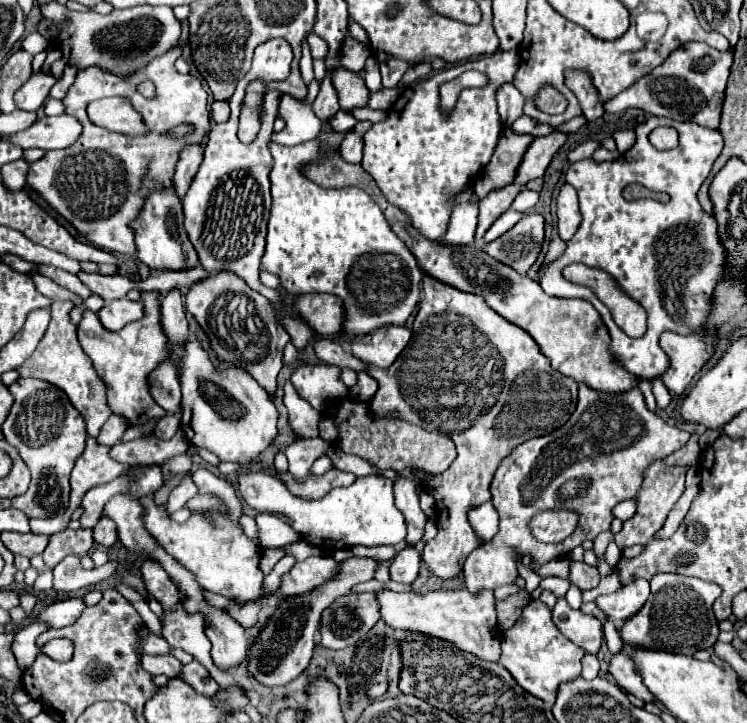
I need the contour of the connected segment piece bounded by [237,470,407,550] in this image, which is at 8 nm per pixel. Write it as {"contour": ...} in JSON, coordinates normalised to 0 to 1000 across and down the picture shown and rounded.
{"contour":[[[333,650],[323,653],[320,661],[320,686],[344,708],[360,708],[360,711],[376,711],[395,722],[395,736],[406,741],[414,752],[422,752],[427,758],[473,758],[478,752],[483,755],[510,755],[521,752],[529,755],[542,747],[545,728],[539,711],[529,700],[526,689],[526,664],[518,664],[505,656],[483,658],[465,675],[446,675],[435,689],[430,692],[403,692],[395,689],[384,672],[360,656]]]}

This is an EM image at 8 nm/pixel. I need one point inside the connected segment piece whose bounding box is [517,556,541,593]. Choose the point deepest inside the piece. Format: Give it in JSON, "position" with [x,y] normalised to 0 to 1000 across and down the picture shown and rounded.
{"position":[712,801]}

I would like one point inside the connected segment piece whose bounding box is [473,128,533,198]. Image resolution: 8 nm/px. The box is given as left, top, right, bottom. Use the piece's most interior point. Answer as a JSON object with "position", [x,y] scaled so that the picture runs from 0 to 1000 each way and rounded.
{"position":[668,238]}

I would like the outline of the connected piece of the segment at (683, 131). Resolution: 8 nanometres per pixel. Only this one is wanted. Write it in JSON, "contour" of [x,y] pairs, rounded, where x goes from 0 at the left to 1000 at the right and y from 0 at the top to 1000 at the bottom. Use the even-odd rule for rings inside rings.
{"contour":[[[869,160],[850,177],[850,184],[850,202],[829,220],[797,227],[788,219],[762,230],[756,246],[775,268],[780,304],[775,318],[759,335],[754,351],[730,368],[719,387],[735,409],[788,415],[805,432],[815,454],[821,492],[853,523],[874,526],[896,506],[896,495],[882,481],[885,459],[901,456],[922,462],[944,448],[952,423],[949,415],[968,373],[968,343],[960,329],[960,307],[954,299],[941,293],[933,277],[933,263],[965,213],[968,191],[963,180],[946,180],[929,169],[909,169],[882,160]],[[880,174],[904,177],[909,184],[909,201],[898,207],[880,207],[869,195],[869,185]],[[847,252],[863,254],[877,266],[893,266],[898,277],[893,282],[877,277],[839,279],[831,266]],[[764,362],[778,362],[788,371],[813,376],[842,412],[855,418],[866,432],[863,465],[842,467],[821,445],[818,432],[791,398],[759,390],[751,371]]]}

